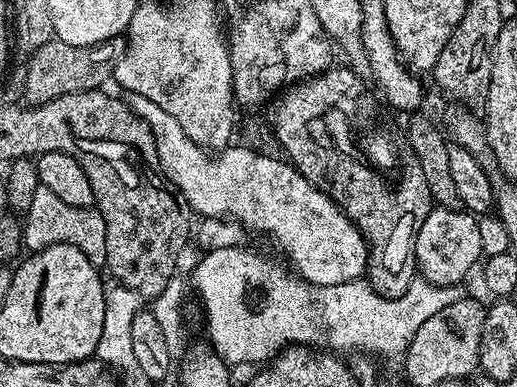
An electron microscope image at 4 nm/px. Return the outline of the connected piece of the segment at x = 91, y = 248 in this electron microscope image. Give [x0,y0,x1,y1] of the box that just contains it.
[23,185,106,264]

